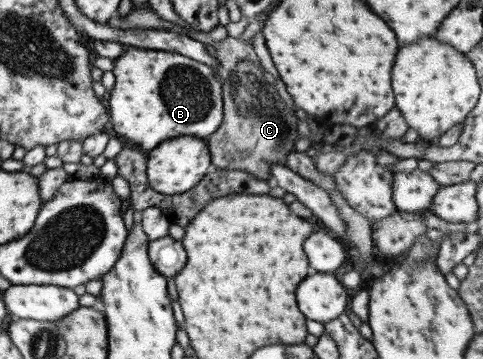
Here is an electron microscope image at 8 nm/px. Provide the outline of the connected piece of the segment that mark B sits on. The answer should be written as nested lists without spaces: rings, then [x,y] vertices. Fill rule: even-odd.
[[[124,45],[122,48],[122,53],[119,58],[114,58],[112,60],[113,68],[112,72],[115,74],[115,86],[107,92],[104,98],[105,106],[107,107],[109,120],[109,131],[116,136],[123,136],[125,140],[133,142],[135,146],[144,151],[150,151],[155,148],[160,142],[167,140],[167,138],[175,138],[175,136],[197,136],[197,138],[203,138],[203,136],[209,136],[213,134],[218,129],[222,119],[222,94],[221,94],[221,79],[216,76],[217,73],[221,73],[221,66],[218,64],[218,68],[211,68],[210,66],[205,66],[196,60],[191,60],[177,54],[176,52],[165,52],[153,49],[142,49],[142,48],[131,48],[131,46]]]

